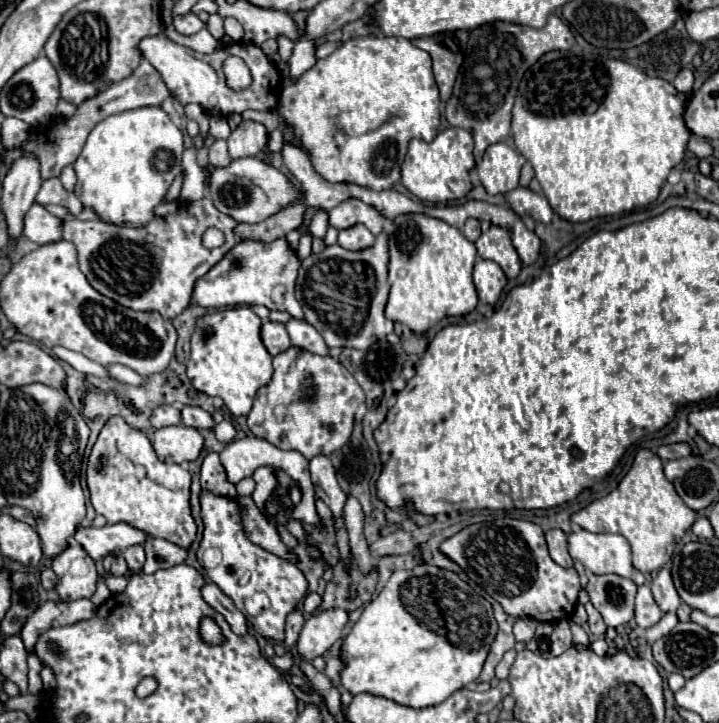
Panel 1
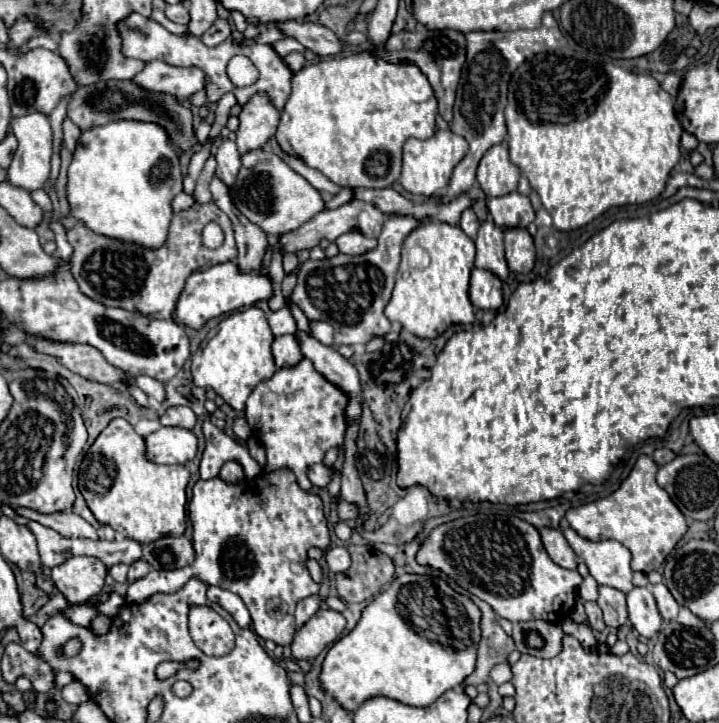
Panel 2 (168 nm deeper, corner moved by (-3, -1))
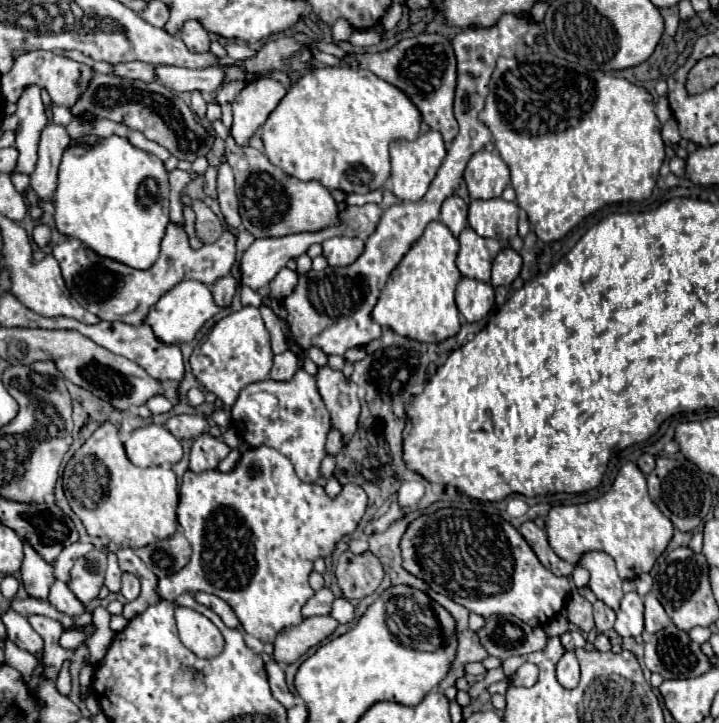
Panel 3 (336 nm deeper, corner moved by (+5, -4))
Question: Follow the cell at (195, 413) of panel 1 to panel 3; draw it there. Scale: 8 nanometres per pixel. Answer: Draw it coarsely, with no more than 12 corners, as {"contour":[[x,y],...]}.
{"contour":[[201,434],[191,448],[191,470],[215,470],[229,454],[221,438]]}

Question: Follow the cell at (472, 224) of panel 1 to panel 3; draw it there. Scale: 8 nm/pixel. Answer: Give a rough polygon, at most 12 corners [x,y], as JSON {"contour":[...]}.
{"contour":[[457,194],[445,198],[439,218],[459,236],[467,224],[467,204]]}

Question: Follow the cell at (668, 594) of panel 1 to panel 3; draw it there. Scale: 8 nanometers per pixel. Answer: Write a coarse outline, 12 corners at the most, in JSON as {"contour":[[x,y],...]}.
{"contour":[[653,594],[645,596],[645,632],[655,634],[671,620]]}

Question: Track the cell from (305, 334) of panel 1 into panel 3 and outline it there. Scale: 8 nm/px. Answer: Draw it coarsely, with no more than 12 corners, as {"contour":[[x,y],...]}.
{"contour":[[319,368],[317,386],[343,440],[359,418],[357,384]]}

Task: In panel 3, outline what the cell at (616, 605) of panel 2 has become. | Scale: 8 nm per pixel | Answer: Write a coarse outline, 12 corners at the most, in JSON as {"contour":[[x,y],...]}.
{"contour":[[601,600],[593,604],[595,628],[613,628],[615,612]]}

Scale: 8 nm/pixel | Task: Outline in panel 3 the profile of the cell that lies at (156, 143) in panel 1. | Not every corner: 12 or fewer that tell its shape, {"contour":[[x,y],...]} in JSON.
{"contour":[[127,138],[65,150],[55,226],[147,270],[167,170]]}

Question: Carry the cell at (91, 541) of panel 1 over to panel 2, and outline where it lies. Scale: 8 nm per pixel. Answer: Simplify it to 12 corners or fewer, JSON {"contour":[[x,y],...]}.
{"contour":[[17,509],[63,537],[99,539],[97,529],[73,511],[63,515],[39,515]]}

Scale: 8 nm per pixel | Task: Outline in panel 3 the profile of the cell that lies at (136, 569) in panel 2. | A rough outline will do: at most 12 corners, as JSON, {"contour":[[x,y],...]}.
{"contour":[[123,574],[121,594],[131,602],[139,596],[141,584],[133,574]]}

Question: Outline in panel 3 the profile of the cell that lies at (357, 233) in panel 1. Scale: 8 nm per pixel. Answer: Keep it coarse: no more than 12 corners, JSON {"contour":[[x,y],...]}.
{"contour":[[335,236],[323,242],[329,266],[349,266],[363,240]]}

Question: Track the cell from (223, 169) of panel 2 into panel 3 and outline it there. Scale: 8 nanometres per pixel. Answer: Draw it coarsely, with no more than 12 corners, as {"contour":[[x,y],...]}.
{"contour":[[223,162],[217,176],[217,202],[229,230],[241,226],[235,180]]}

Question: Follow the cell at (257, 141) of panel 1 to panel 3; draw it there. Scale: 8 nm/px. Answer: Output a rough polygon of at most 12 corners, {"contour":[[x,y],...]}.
{"contour":[[249,82],[233,100],[231,136],[245,146],[287,88]]}

